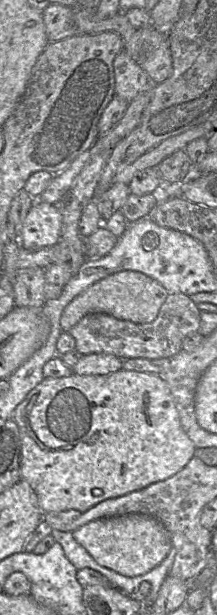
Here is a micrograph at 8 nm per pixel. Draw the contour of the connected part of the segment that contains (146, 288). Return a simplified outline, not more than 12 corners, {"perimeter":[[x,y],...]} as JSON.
{"perimeter":[[122,270],[95,282],[63,310],[62,332],[89,313],[153,322],[169,293]]}

